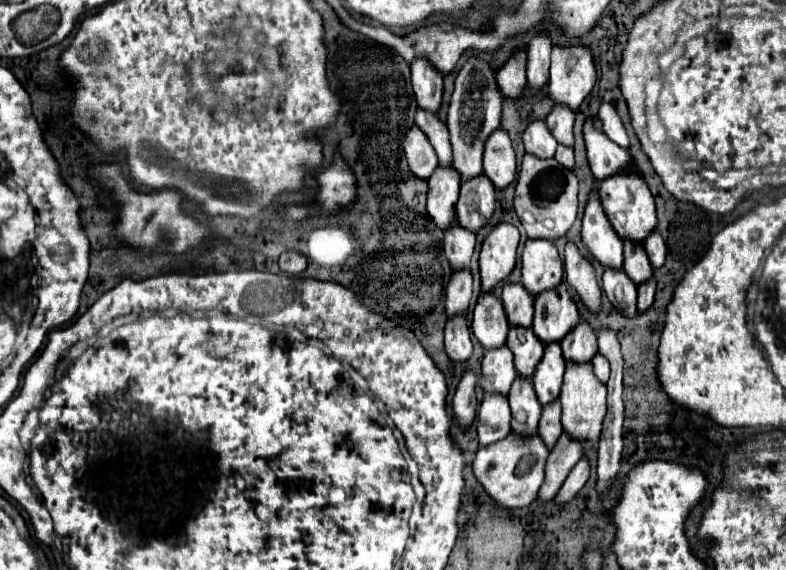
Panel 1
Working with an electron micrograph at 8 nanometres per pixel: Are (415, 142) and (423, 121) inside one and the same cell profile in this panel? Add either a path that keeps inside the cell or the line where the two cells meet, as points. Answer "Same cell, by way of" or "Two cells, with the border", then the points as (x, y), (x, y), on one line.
Two cells, with the border (415, 125), (426, 136), (426, 141), (429, 141), (430, 145), (433, 146), (434, 153), (437, 153), (438, 167)

